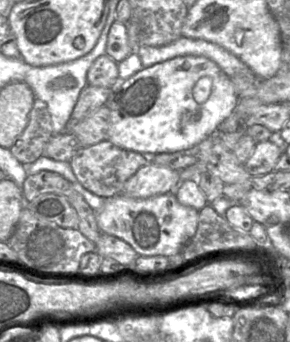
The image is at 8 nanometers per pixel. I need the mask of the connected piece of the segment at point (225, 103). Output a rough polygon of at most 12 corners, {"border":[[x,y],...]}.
{"border":[[214,61],[143,67],[110,89],[107,140],[193,148],[240,100]]}

